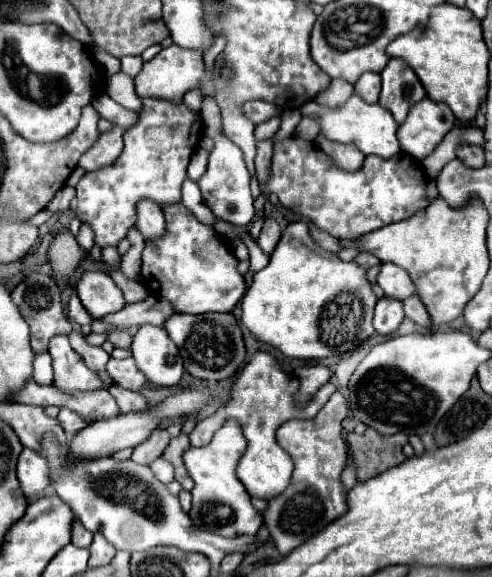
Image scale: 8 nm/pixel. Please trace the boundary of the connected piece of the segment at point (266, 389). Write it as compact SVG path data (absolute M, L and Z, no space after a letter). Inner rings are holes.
M265 351L255 353L251 357L251 361L243 367L241 375L237 377L231 397L215 411L215 415L199 421L195 425L195 429L189 433L191 445L203 447L205 443L211 441L215 431L227 419L235 419L241 425L241 431L247 439L247 449L237 465L237 477L243 483L245 491L251 497L259 497L259 499L273 499L273 497L281 495L289 485L289 479L293 473L293 461L277 445L275 431L289 419L313 419L319 413L319 409L327 403L327 399L335 393L335 385L327 383L315 393L313 401L309 401L305 409L295 409L293 393L297 393L297 389L299 389L299 379L293 373L279 367L279 363L273 355L269 355Z

